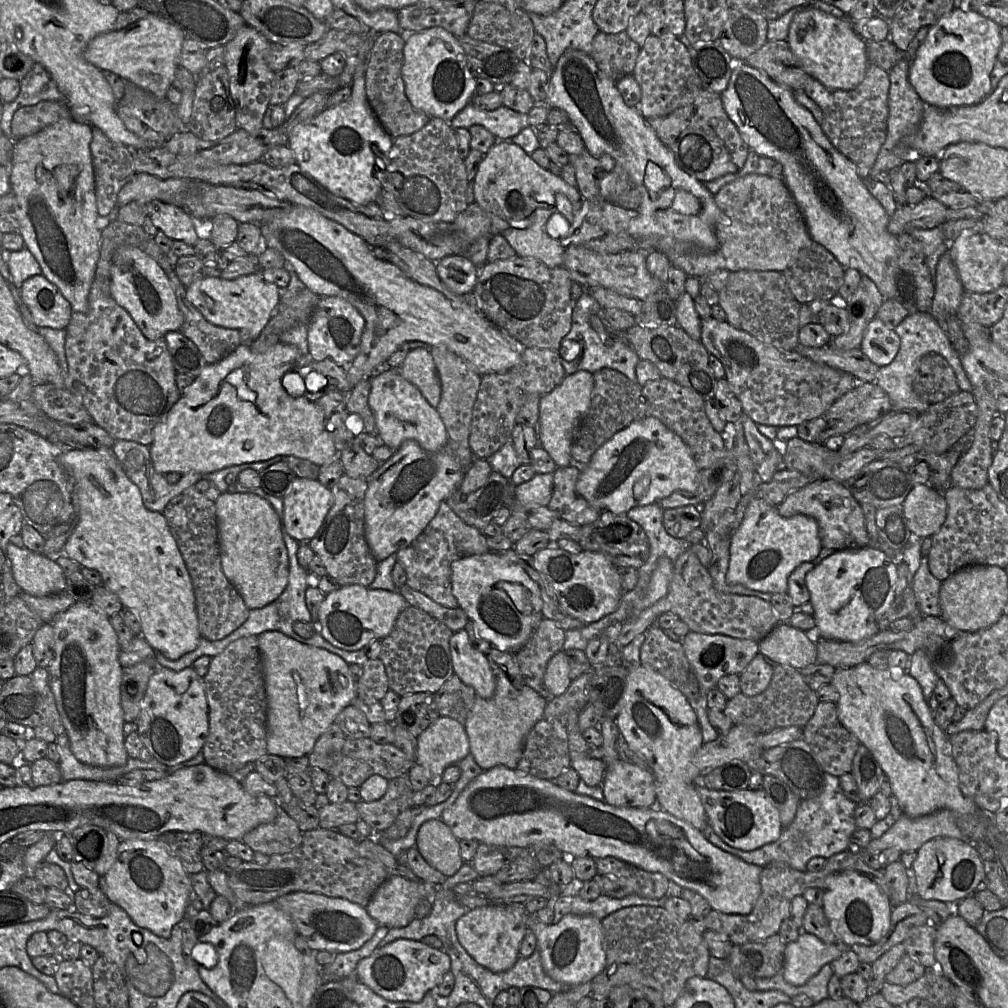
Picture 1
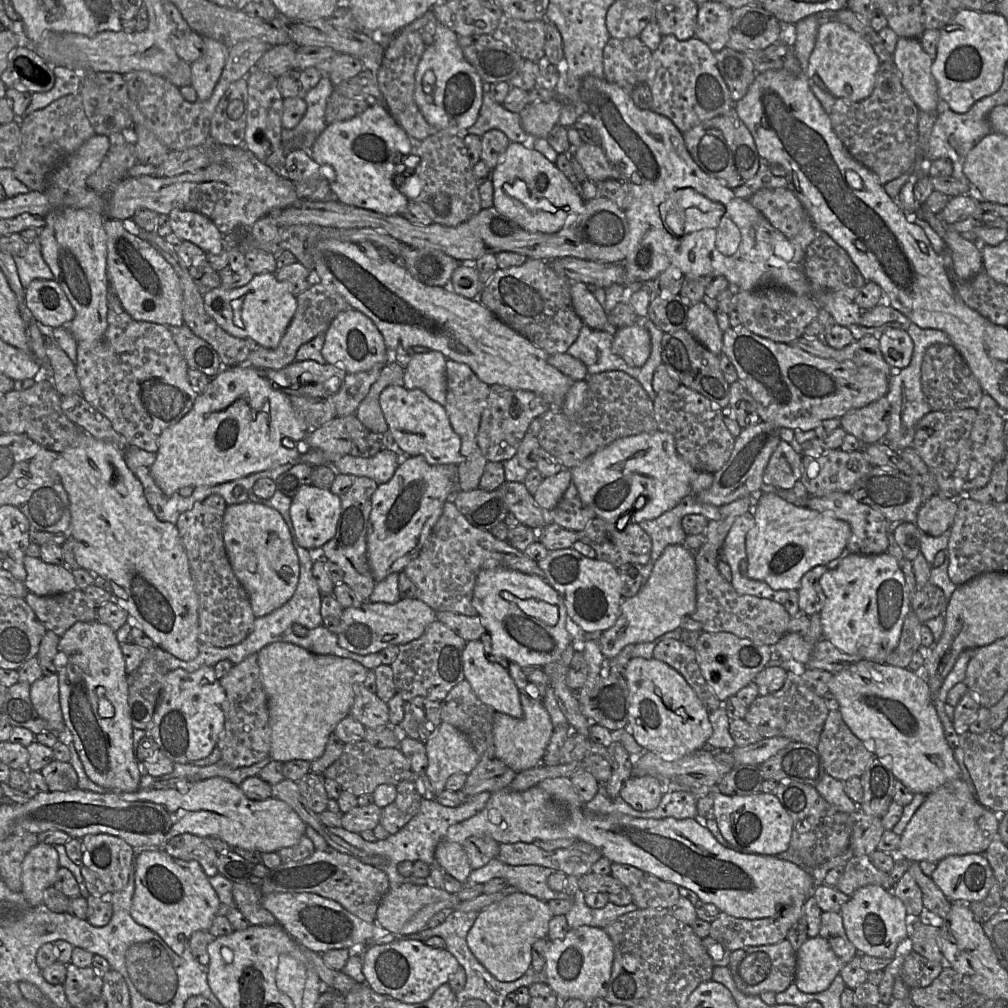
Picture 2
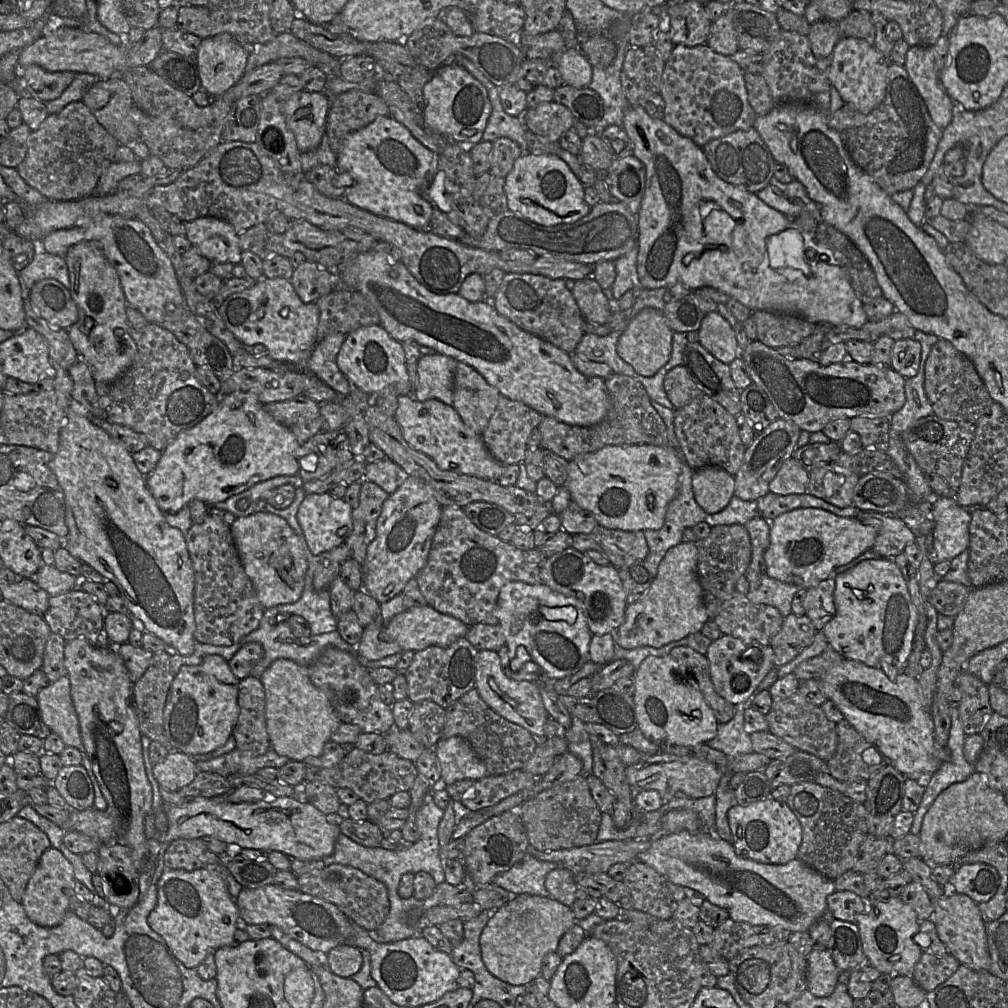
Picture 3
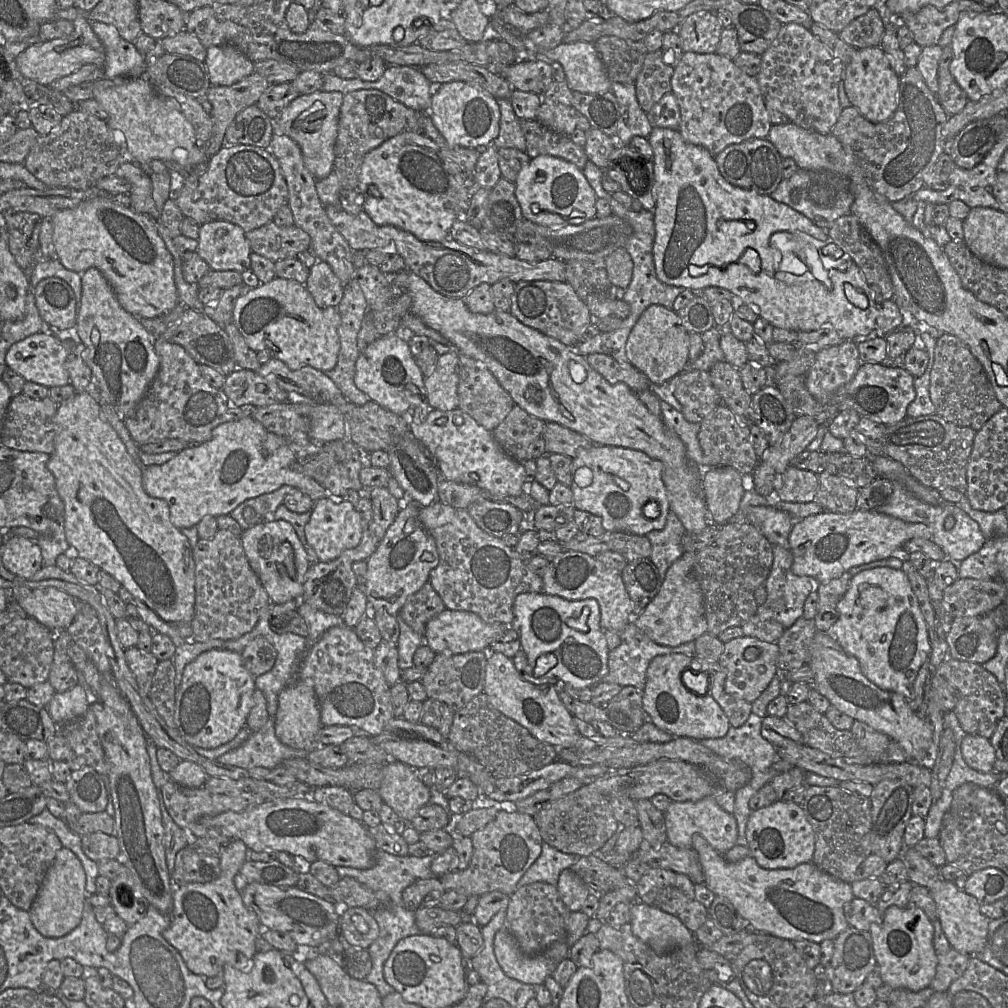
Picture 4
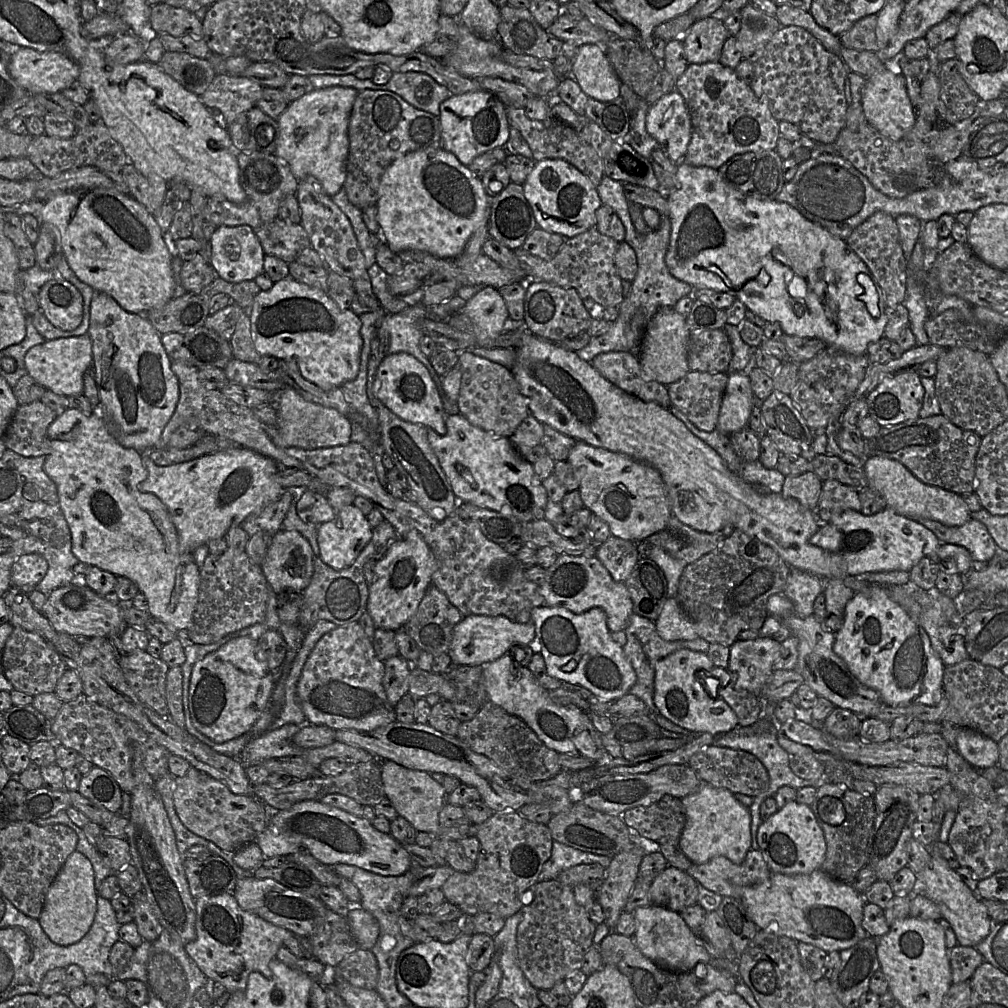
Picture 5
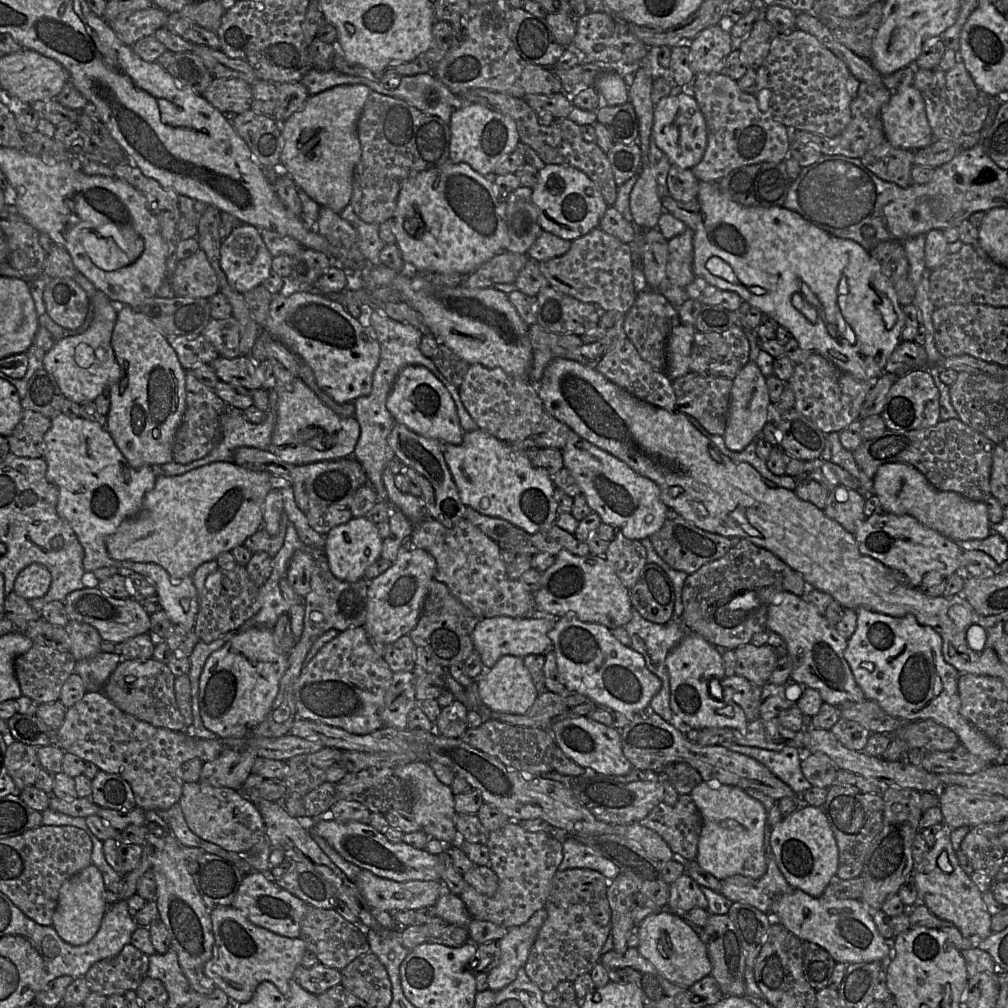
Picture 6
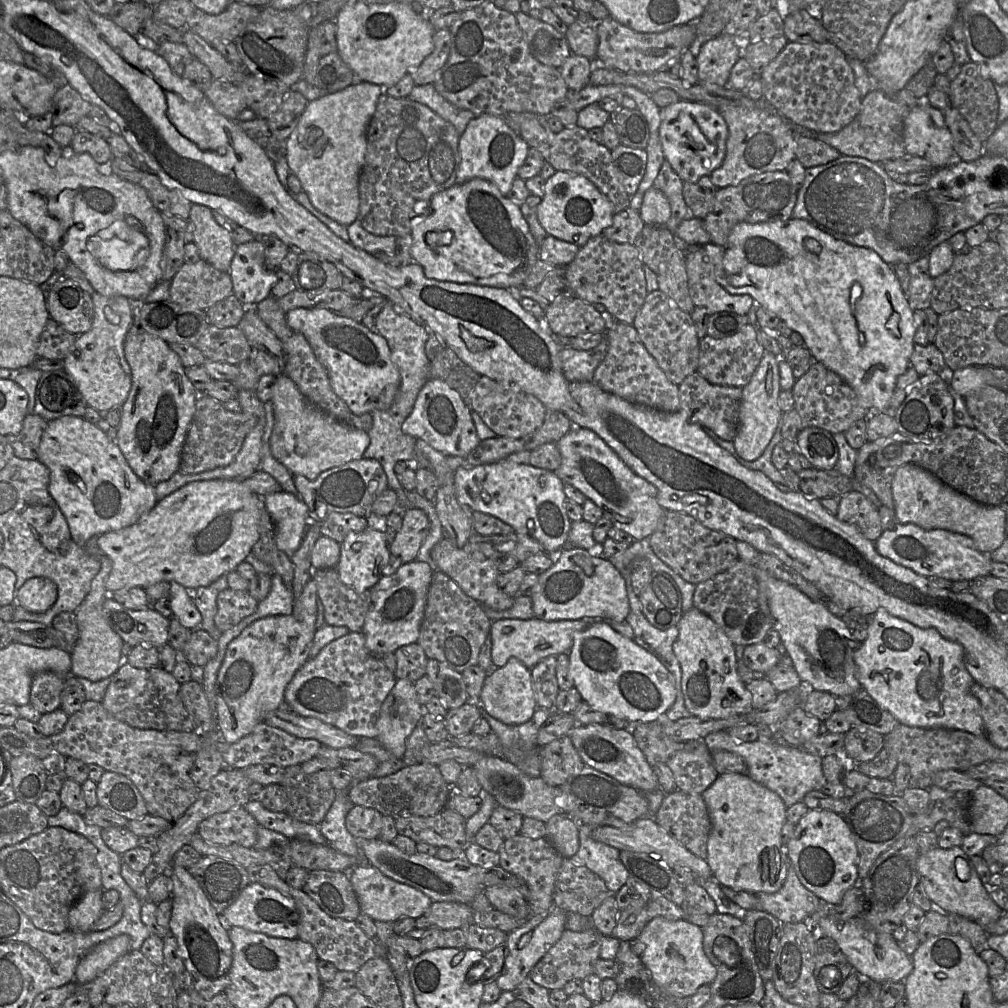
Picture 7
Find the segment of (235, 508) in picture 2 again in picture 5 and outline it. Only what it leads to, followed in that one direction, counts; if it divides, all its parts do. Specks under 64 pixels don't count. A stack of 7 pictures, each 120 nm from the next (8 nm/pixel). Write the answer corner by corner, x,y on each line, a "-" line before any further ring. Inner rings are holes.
280,530
271,538
260,569
270,588
279,594
284,590
302,593
313,574
313,552
308,541
297,531

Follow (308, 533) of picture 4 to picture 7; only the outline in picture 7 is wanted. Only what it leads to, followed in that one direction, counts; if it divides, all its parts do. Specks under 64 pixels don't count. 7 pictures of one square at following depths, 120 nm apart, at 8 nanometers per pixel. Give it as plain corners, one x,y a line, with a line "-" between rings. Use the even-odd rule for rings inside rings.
371,514
367,521
370,527
362,532
350,532
340,543
340,559
335,567
341,582
358,593
369,592
381,577
385,577
381,573
392,555
384,532
375,528
376,522
380,521
379,516

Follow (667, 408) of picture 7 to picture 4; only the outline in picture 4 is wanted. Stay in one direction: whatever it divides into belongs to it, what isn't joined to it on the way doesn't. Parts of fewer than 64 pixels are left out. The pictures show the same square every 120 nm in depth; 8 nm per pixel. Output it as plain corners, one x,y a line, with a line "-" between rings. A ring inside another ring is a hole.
590,354
585,358
590,366
611,384
623,383
633,392
650,388
648,377
630,362
620,363
605,354

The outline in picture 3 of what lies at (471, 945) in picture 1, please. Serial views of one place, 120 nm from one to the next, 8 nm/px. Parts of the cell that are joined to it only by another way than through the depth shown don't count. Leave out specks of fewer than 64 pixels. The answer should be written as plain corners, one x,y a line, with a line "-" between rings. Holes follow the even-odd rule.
521,894
498,908
480,935
480,950
487,970
511,985
529,985
541,975
544,957
557,952
562,936
577,919
569,906
547,897

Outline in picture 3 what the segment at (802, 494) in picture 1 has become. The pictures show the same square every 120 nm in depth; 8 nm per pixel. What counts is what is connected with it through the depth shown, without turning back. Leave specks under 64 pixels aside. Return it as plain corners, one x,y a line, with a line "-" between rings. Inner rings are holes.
877,512
872,516
879,521
878,533
872,550
881,557
901,554
907,545
915,543
916,536
897,516

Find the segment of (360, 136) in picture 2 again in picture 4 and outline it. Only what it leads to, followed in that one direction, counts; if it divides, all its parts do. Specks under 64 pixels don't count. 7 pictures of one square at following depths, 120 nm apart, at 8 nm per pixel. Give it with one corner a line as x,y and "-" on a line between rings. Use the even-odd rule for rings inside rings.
402,132
386,141
381,145
368,152
361,164
359,183
357,187
357,193
363,195
364,200
362,204
362,211
377,225
390,225
406,232
413,234
417,239
425,242
441,242
449,239
450,229
455,220
457,220
456,214
451,208
451,200
455,193
463,185
463,172
457,166
453,166
440,157
439,147
435,142
429,139
422,133
414,132

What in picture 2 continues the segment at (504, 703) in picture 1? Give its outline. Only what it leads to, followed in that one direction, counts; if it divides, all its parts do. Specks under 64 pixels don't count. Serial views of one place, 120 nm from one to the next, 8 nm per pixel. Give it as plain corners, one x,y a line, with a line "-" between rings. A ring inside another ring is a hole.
520,695
523,717
514,718
508,714
495,712
493,736
496,758
519,773
534,768
541,763
545,749
554,730
550,715
541,700

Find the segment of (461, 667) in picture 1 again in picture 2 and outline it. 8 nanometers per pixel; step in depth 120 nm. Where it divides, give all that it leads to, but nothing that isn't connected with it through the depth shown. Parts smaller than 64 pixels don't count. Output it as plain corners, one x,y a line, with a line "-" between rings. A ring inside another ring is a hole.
480,640
466,643
462,661
465,679
482,702
496,712
523,717
519,689
507,669
488,659

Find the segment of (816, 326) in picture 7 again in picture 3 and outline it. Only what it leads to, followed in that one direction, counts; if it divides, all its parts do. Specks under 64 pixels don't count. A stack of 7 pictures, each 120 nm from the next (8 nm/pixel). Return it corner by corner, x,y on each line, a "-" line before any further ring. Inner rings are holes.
631,106
625,112
621,127
633,144
633,155
644,164
646,171
645,192
637,214
637,273
641,288
667,288
677,283
691,291
712,287
725,292
752,311
797,315
814,324
831,327
860,328
869,320
846,271
840,266
822,261
816,251
803,248
804,237
796,237
802,233
791,218
770,208
756,193
720,179
702,147
677,132
663,119
651,117
640,106
-
790,229
794,231
788,233
789,237
773,241
779,238
779,233
-
794,242
797,243
795,255
791,252

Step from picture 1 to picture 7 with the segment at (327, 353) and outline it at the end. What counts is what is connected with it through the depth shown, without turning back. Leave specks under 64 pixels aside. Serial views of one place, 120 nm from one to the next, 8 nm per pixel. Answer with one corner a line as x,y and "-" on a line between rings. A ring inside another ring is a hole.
428,379
420,389
413,409
402,424
403,433
423,440
446,456
466,456
480,443
471,413
459,393
444,381

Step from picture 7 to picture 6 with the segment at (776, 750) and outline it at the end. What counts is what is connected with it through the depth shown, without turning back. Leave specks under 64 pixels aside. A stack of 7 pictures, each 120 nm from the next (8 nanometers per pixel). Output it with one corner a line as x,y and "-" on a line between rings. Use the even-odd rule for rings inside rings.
722,742
721,745
733,752
757,760
798,795
812,787
801,770
801,761
804,754
796,748
786,747
780,751
773,751
753,746
737,745
732,742

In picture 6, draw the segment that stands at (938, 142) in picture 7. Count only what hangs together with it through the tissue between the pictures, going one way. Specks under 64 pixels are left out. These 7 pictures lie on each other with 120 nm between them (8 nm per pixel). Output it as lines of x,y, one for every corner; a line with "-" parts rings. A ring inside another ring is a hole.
913,85
899,86
891,92
889,101
881,109
881,119
885,138
896,148
917,151
935,140
927,120
924,100

